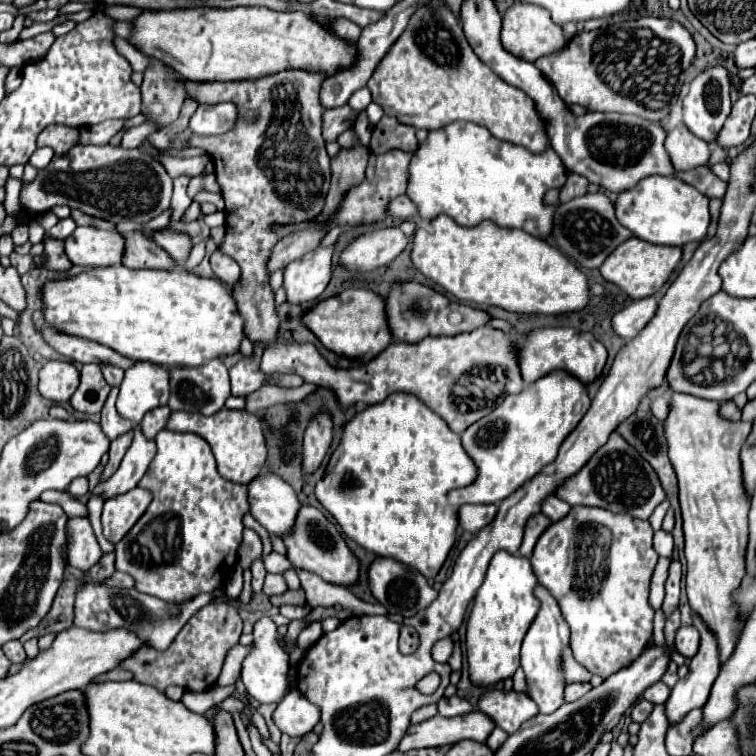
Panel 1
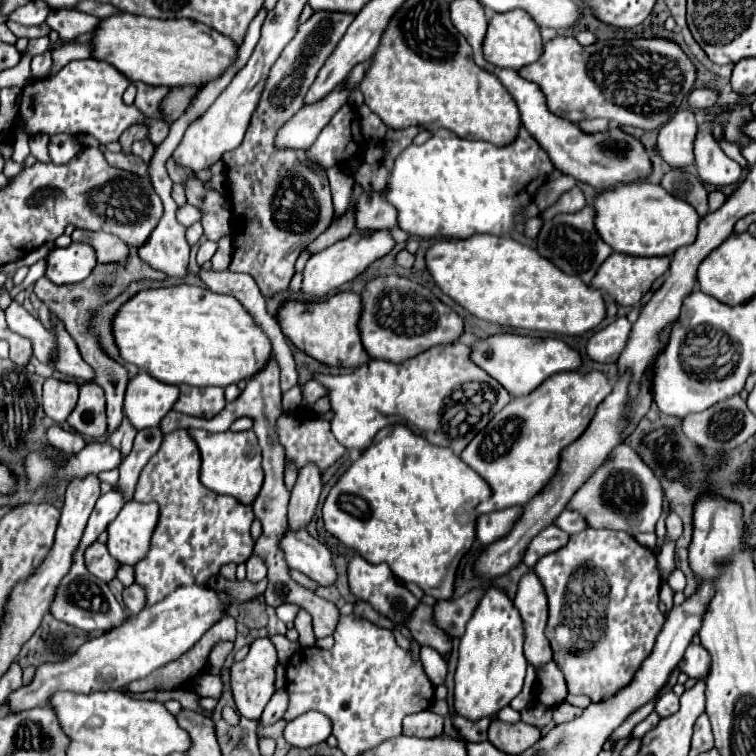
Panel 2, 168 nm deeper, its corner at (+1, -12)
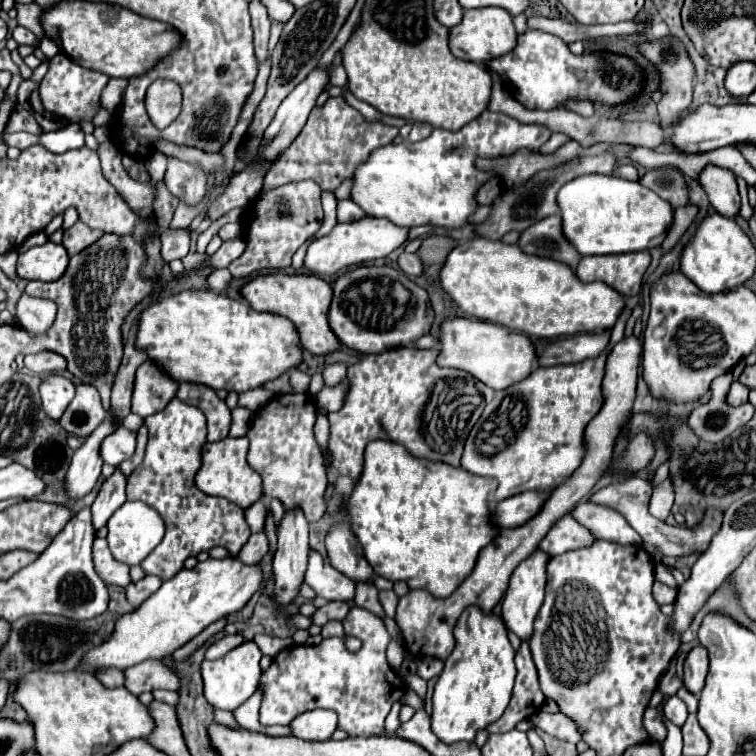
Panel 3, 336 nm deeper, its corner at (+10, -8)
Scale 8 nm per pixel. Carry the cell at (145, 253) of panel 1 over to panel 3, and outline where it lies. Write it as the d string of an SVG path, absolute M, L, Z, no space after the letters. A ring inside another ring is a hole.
M77 220L71 228L65 230L63 236L63 246L65 250L73 256L77 252L81 252L83 248L87 248L89 244L93 244L93 240L97 240L97 236L101 236L103 232L99 232L97 228L89 228L87 224L83 224L81 220Z

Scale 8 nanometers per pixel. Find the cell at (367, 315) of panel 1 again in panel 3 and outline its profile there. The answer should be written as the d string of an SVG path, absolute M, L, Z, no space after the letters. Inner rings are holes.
M259 274L241 288L241 296L259 312L287 316L297 326L301 346L311 354L329 354L339 348L339 340L329 332L325 312L331 300L331 286L315 274Z

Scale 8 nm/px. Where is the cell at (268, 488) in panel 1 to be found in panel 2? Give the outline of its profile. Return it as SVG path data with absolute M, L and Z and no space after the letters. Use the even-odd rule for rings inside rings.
M286 528L278 546L284 552L290 568L304 572L322 586L334 584L336 570L332 566L332 554L322 542L312 538L306 532L306 528L298 528L298 530Z

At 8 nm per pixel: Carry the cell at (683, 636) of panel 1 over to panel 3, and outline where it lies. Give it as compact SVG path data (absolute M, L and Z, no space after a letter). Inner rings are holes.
M697 646L689 652L685 660L685 688L691 694L699 694L705 686L705 678L709 672L709 656L703 646Z

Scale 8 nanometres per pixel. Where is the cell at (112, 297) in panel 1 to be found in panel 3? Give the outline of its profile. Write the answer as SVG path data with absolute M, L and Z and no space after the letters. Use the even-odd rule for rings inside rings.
M187 290L161 298L149 304L137 320L137 348L147 352L149 360L155 360L167 374L171 374L171 378L179 382L195 382L213 390L225 388L227 392L233 390L241 394L245 390L261 388L265 382L295 370L303 362L299 334L289 318L271 312L257 312L249 306L249 302L233 300L213 290Z

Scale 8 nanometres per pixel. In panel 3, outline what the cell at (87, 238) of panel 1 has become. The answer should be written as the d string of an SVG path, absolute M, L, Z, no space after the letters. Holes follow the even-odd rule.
M47 242L43 246L33 246L19 254L17 260L17 278L25 280L57 280L69 262L69 254L65 254L63 244Z

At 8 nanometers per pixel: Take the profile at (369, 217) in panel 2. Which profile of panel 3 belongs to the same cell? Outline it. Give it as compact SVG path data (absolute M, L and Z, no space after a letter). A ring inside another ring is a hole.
M349 198L337 204L337 222L353 222L361 216L365 216L365 212L361 212L361 208L357 208L357 204L353 204Z

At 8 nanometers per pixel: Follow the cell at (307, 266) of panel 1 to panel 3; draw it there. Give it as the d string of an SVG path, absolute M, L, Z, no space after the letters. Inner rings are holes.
M363 216L361 220L355 220L355 222L337 224L327 236L315 240L309 246L305 256L305 268L311 274L337 274L347 266L385 258L387 254L391 254L393 250L397 250L401 244L407 242L409 230L411 228L399 228L391 220L377 218L377 216Z

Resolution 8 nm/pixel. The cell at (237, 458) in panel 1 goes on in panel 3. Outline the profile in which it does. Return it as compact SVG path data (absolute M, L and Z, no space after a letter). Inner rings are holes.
M225 438L215 444L207 444L203 452L203 466L197 472L197 488L209 496L221 496L229 502L237 504L239 508L247 510L251 504L255 504L263 492L261 492L261 476L249 466L247 462L247 450L249 440L243 438Z

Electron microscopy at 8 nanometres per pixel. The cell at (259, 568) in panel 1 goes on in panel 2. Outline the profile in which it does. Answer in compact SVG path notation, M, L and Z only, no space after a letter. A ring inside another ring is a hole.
M252 556L246 560L246 570L248 570L248 580L250 582L260 582L264 576L266 576L266 566L264 566L264 560L258 558L258 556Z

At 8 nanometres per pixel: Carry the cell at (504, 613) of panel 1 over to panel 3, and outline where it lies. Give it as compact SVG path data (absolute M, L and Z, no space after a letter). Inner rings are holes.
M469 606L457 626L455 626L455 640L457 646L451 652L451 656L445 660L445 668L435 684L433 692L433 710L431 710L431 730L433 734L443 742L443 744L455 744L455 742L475 742L475 736L479 730L485 730L489 724L501 718L505 712L511 692L513 692L513 682L515 682L515 662L513 662L513 648L507 638L505 626L499 616L495 614L483 614L477 606Z

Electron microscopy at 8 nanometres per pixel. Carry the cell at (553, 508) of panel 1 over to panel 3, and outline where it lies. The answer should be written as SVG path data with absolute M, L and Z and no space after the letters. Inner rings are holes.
M579 504L573 510L573 518L581 524L587 524L601 540L611 540L619 544L641 544L639 534L629 526L629 522L613 508L599 504Z

